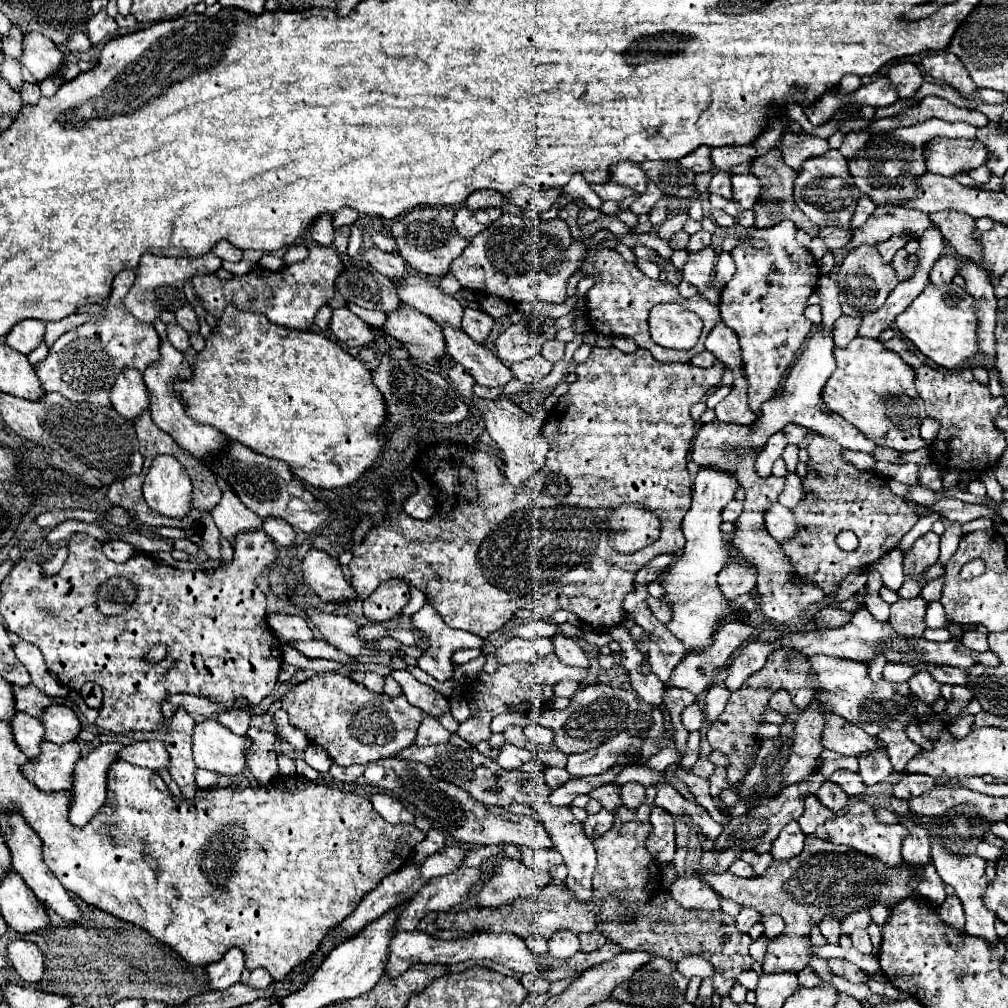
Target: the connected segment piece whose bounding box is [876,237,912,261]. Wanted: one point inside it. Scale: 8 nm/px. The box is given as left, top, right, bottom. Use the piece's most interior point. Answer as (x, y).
(887, 249)

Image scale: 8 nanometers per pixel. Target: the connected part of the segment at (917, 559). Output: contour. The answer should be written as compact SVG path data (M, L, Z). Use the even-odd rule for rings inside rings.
M930 531L930 533L918 537L912 551L908 551L904 555L904 575L922 579L924 569L938 561L938 553L940 553L938 547L940 547L940 535Z

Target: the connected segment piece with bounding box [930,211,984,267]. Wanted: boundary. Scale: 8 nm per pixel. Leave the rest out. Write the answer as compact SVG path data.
M940 211L940 213L930 213L930 219L940 227L944 239L952 243L956 253L972 257L976 265L984 267L984 249L980 241L974 237L976 229L974 217L958 211Z

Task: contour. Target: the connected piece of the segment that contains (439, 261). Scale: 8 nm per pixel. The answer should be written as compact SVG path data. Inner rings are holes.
M418 207L396 219L392 237L398 245L398 253L408 261L412 271L426 277L444 277L450 271L452 261L468 247L468 241L454 229L452 219L454 211L444 207Z

